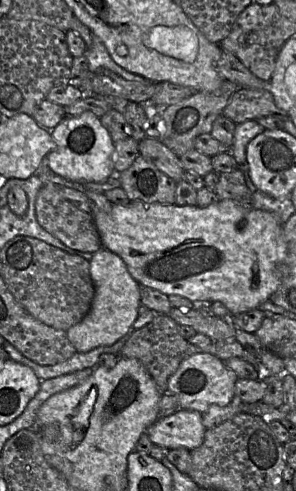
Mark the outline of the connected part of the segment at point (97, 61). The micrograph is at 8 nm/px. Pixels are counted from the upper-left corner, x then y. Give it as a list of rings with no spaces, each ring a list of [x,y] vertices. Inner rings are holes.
[[[93,33],[92,44],[86,49],[84,55],[88,59],[89,73],[95,73],[98,70],[109,70],[129,81],[137,81],[144,84],[151,82],[146,77],[132,73],[116,64],[111,58],[105,44]]]

